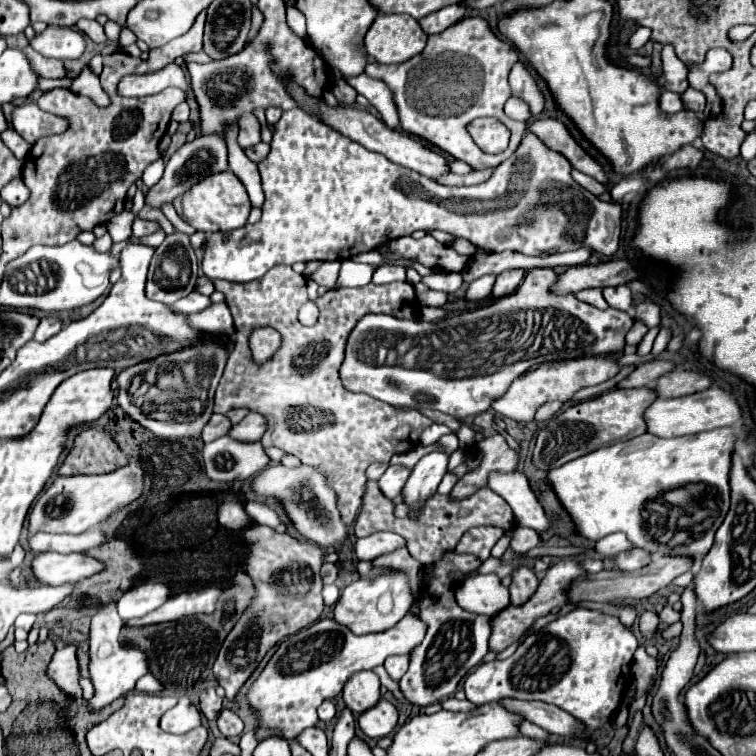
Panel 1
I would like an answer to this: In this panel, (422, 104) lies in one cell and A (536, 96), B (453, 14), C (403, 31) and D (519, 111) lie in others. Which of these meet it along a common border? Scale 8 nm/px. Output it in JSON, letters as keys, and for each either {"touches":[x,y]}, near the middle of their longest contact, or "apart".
{"A":{"touches":[509,75]},"B":{"touches":[446,28]},"C":{"touches":[408,58]},"D":{"touches":[510,116]}}

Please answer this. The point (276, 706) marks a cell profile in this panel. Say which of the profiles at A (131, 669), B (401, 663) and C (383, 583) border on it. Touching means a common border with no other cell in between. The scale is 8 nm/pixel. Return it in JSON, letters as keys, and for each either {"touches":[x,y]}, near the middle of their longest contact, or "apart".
{"A":"apart","B":{"touches":[395,654]},"C":{"touches":[370,632]}}

